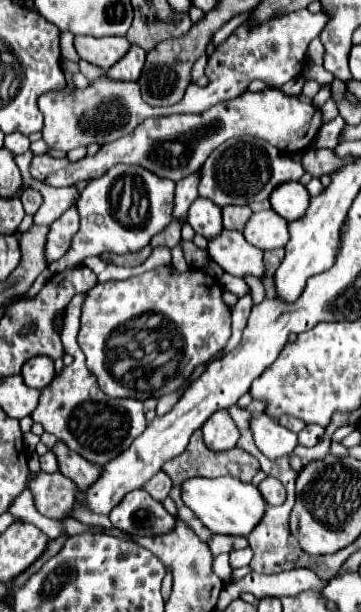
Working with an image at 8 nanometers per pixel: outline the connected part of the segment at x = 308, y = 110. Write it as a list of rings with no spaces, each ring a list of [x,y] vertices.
[[[264,89],[256,93],[246,91],[240,97],[222,101],[204,113],[146,119],[130,135],[102,145],[96,155],[86,155],[84,159],[70,163],[70,167],[50,175],[46,183],[52,187],[70,187],[82,179],[96,179],[104,175],[116,163],[138,163],[166,179],[180,181],[182,177],[198,171],[208,155],[226,139],[252,135],[268,141],[280,151],[298,153],[312,145],[320,127],[322,115],[320,109],[316,109],[312,103],[304,103],[298,97],[286,95],[280,89]]]

